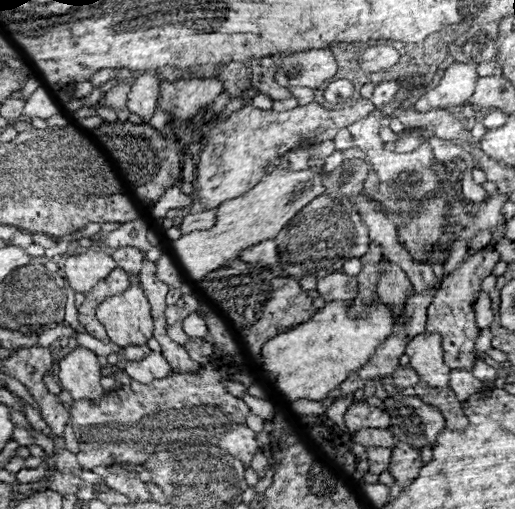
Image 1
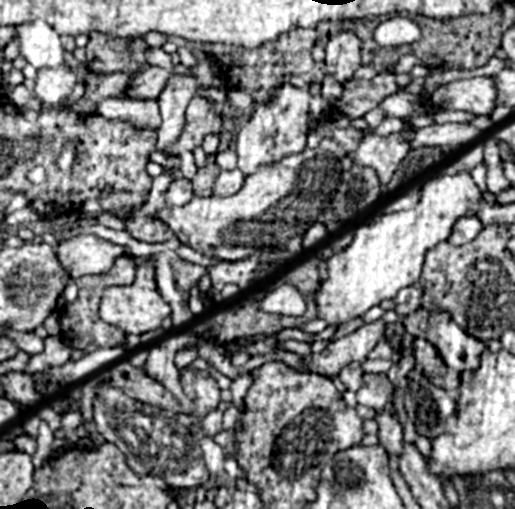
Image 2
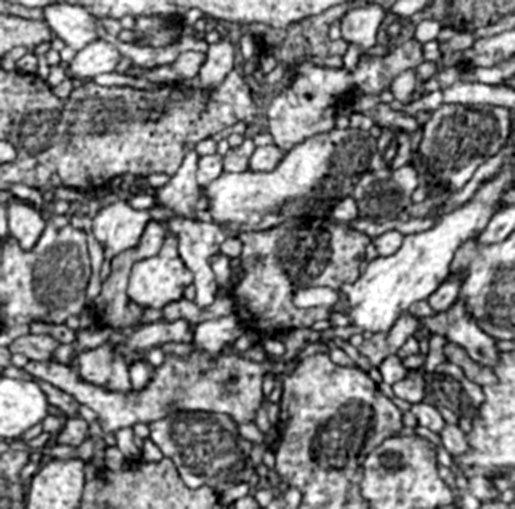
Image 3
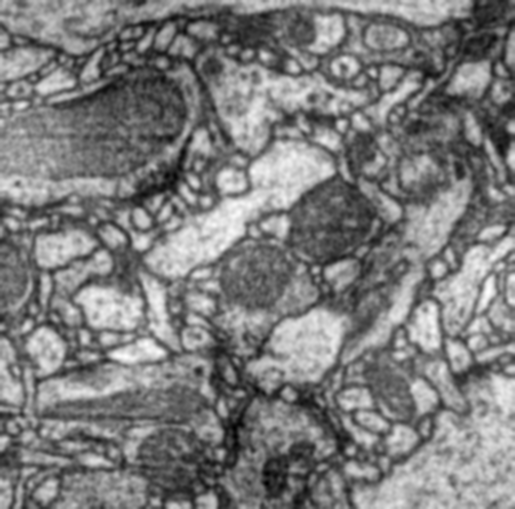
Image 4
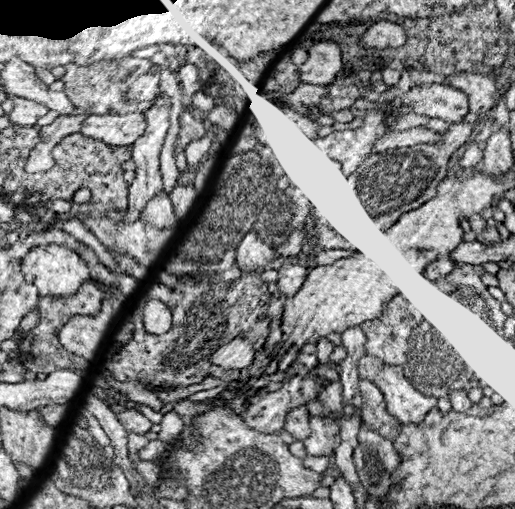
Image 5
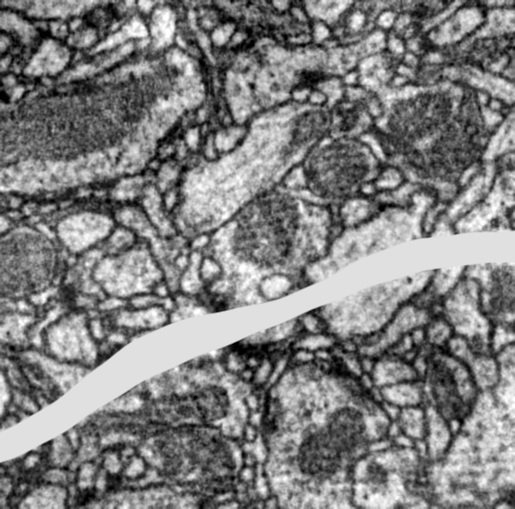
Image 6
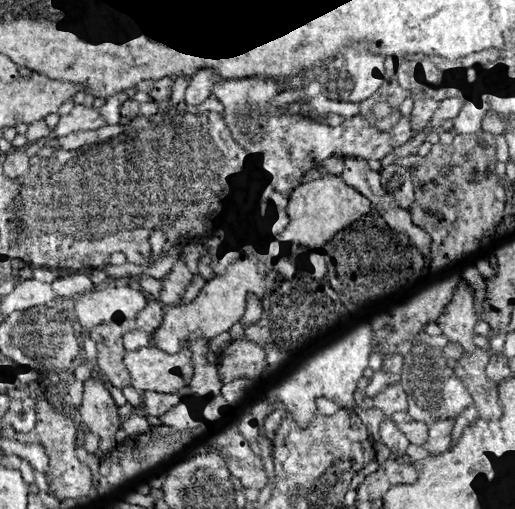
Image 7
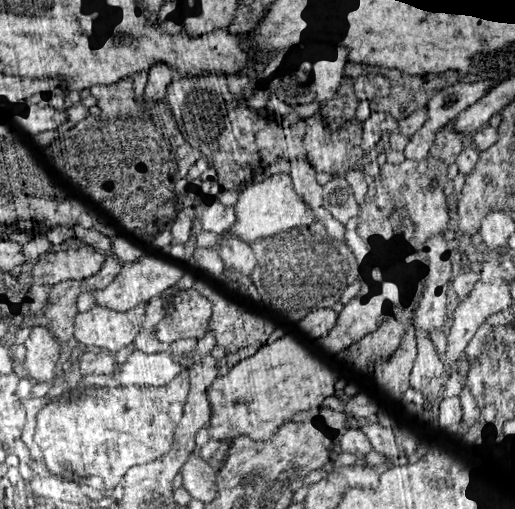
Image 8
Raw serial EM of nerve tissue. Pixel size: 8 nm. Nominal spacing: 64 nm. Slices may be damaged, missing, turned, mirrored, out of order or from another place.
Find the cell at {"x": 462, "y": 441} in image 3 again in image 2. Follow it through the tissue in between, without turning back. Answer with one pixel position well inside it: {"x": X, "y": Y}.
{"x": 427, "y": 491}

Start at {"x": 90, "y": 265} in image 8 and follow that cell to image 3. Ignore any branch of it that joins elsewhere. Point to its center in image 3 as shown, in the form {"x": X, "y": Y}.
{"x": 118, "y": 227}

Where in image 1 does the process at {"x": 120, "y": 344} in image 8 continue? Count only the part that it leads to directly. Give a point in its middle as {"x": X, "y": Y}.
{"x": 128, "y": 319}

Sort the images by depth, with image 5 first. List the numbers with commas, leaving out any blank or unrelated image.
5, 2, 3, 6, 1, 4, 7, 8

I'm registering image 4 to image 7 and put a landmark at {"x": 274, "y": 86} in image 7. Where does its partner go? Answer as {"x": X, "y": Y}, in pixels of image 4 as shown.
{"x": 237, "y": 21}

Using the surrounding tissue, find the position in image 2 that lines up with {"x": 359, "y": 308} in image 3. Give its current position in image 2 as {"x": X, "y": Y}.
{"x": 322, "y": 311}

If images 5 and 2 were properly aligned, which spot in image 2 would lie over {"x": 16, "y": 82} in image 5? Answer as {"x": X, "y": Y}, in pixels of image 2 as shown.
{"x": 40, "y": 51}

